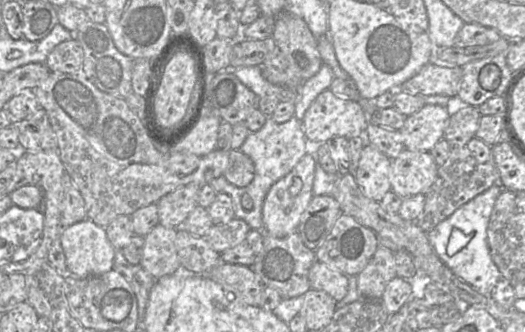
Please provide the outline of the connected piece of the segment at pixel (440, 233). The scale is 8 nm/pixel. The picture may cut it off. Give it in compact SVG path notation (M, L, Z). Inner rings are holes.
M493 185L463 204L447 219L426 233L434 252L453 274L469 284L475 291L486 296L502 279L497 266L492 260L487 243L489 219L501 190L501 187Z

